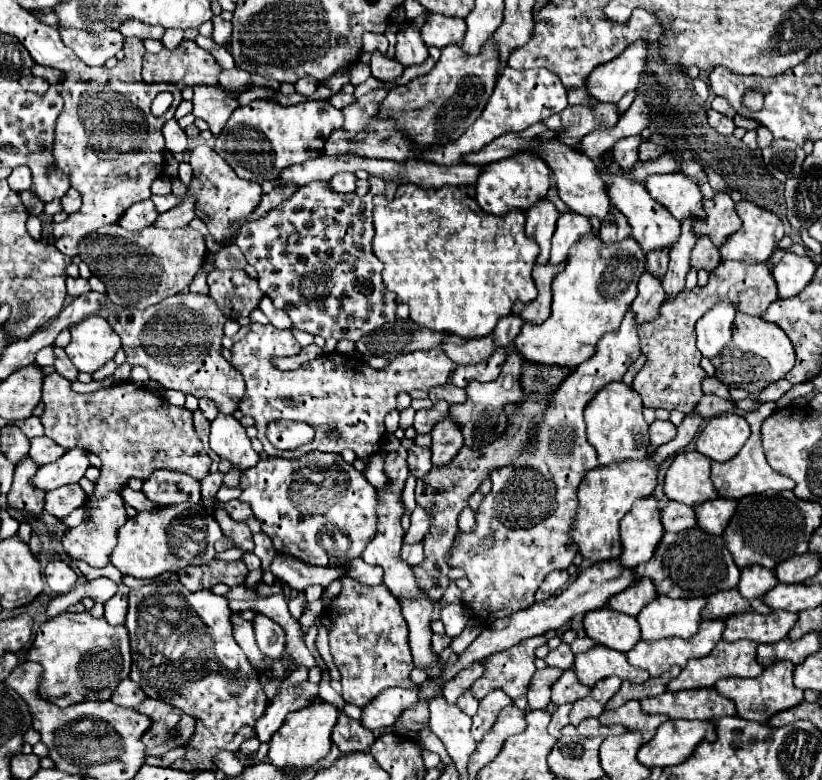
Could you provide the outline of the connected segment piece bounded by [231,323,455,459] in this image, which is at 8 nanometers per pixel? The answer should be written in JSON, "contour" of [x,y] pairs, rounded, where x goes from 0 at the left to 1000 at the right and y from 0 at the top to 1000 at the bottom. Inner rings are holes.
{"contour":[[[305,414],[305,424],[298,429],[298,435],[288,437],[281,447],[283,453],[283,471],[293,476],[293,481],[298,483],[298,494],[300,494],[300,501],[298,501],[298,509],[293,512],[293,527],[296,532],[303,532],[313,540],[313,560],[318,563],[320,568],[320,576],[325,583],[337,583],[337,576],[327,568],[327,563],[322,560],[322,553],[325,553],[325,545],[330,540],[337,540],[337,537],[354,537],[354,540],[369,540],[373,545],[378,545],[383,550],[383,560],[381,565],[400,565],[400,568],[410,568],[410,571],[381,571],[381,565],[366,571],[373,581],[373,578],[403,578],[403,581],[415,581],[417,576],[429,576],[434,586],[439,588],[446,588],[451,586],[454,581],[461,578],[461,568],[464,568],[464,560],[468,555],[468,545],[466,545],[466,537],[473,527],[481,524],[481,509],[490,501],[502,501],[502,499],[512,499],[512,501],[522,501],[524,496],[529,494],[539,494],[549,476],[554,473],[554,465],[541,455],[541,450],[536,445],[529,445],[529,447],[519,447],[519,450],[502,450],[502,453],[495,453],[495,455],[485,455],[483,460],[478,460],[468,473],[454,473],[449,471],[444,463],[439,460],[432,460],[432,458],[417,458],[412,453],[398,453],[393,458],[386,458],[381,460],[378,465],[371,465],[366,468],[364,473],[359,476],[342,476],[332,468],[332,460],[337,455],[361,455],[364,453],[364,440],[359,437],[354,422],[335,422],[330,414],[325,417],[315,417],[315,414]],[[398,550],[410,550],[415,555],[415,563],[410,565],[403,565],[395,560]]]}

